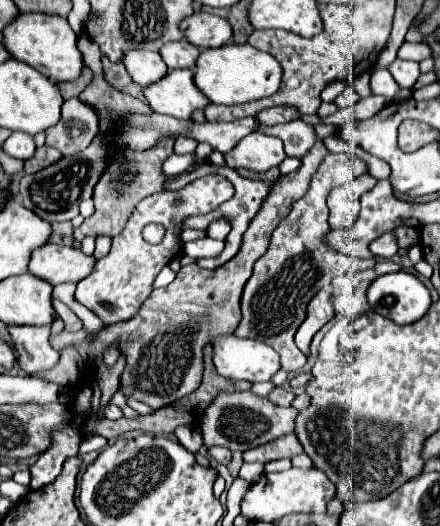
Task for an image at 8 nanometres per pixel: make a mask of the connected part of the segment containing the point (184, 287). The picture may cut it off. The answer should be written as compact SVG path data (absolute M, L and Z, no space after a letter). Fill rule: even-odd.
M315 142L315 146L301 158L303 166L293 172L293 174L287 174L287 176L281 176L279 184L273 186L269 198L263 202L261 210L257 212L257 216L253 218L253 222L249 224L247 232L243 234L243 244L239 248L239 252L235 254L235 258L231 258L231 262L225 262L219 270L203 270L199 268L197 264L187 264L187 266L181 266L181 270L177 272L177 278L165 286L165 288L159 288L159 290L153 290L151 296L147 298L147 302L143 302L139 314L135 314L135 318L127 320L127 322L119 322L119 324L111 324L107 326L103 332L99 332L95 336L93 342L87 342L85 340L85 330L81 332L67 332L67 334L57 334L57 336L51 336L51 346L55 350L63 350L65 346L69 344L75 344L79 354L83 356L85 364L93 364L93 362L101 362L101 356L103 356L103 350L115 342L115 340L121 340L119 344L119 350L125 352L127 356L127 366L125 366L125 372L121 376L121 392L123 394L131 394L133 398L137 398L139 402L151 406L153 410L159 410L163 406L169 406L173 402L177 402L179 398L195 392L195 388L199 388L199 382L201 382L201 376L203 376L203 348L207 346L209 340L215 340L217 334L233 334L239 320L241 320L241 294L243 294L243 286L247 284L247 278L251 278L251 270L253 270L253 262L263 256L263 252L267 252L267 246L269 246L269 238L271 238L271 232L277 228L277 224L291 212L291 206L295 200L299 200L307 188L309 188L309 182L311 182L311 176L315 174L319 162L323 160L323 156L327 154L327 148L323 142Z

